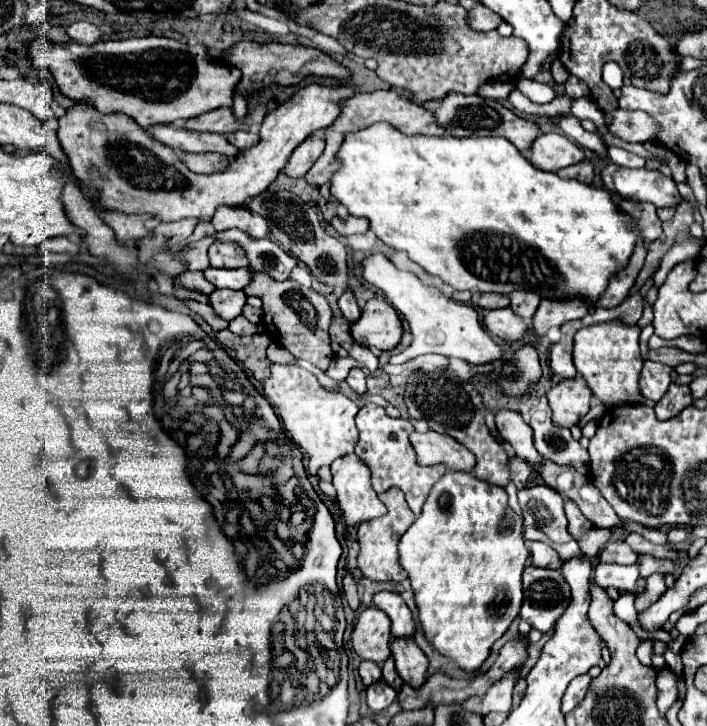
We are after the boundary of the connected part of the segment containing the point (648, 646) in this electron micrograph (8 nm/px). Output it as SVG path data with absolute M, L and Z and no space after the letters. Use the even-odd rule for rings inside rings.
M649 640L641 642L639 648L637 648L637 658L641 660L641 664L651 664L651 654L653 654L653 644Z

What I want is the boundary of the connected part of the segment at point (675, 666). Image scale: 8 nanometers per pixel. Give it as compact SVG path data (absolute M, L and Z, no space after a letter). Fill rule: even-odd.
M667 646L667 650L663 652L663 658L665 658L665 662L667 662L667 666L669 666L669 670L679 678L679 674L681 674L681 670L683 670L683 666L681 666L681 658L679 658L679 654L675 654L669 646Z

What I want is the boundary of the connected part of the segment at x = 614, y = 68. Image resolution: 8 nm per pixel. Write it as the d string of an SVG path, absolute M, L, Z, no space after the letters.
M607 62L603 66L603 80L611 86L611 88L621 88L623 86L623 72L619 68L619 64Z

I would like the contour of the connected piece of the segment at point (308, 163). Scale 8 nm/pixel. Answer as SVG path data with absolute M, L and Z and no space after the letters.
M311 134L309 138L305 138L305 142L301 142L295 148L283 172L291 178L303 178L309 172L309 168L315 164L315 160L323 154L323 148L325 140L321 138L321 134Z

